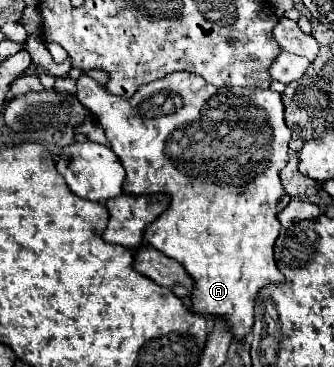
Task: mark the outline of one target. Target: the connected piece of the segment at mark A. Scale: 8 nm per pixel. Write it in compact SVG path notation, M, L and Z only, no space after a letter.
M174 71L168 73L164 79L156 79L148 85L140 85L138 91L132 97L120 97L120 95L112 95L110 91L106 91L102 85L98 85L94 79L90 79L88 75L82 75L78 79L78 93L76 93L78 101L96 117L96 121L102 125L106 139L110 143L110 149L114 151L114 155L122 161L124 169L126 169L126 183L124 183L124 195L154 195L154 193L168 193L170 195L170 205L168 209L144 229L144 241L150 243L154 249L162 251L166 257L176 259L186 273L192 277L194 281L194 289L190 293L190 311L198 313L198 315L208 315L210 319L224 319L228 323L228 331L232 333L232 337L236 341L244 341L246 335L250 333L252 325L254 325L254 301L256 295L270 283L284 283L284 275L278 271L276 263L274 263L274 241L280 235L280 221L276 217L278 213L278 201L282 197L282 183L280 183L280 169L288 163L288 141L290 141L290 129L284 123L284 105L280 99L280 93L272 91L272 89L248 89L248 87L214 87L210 83L206 83L204 79L200 79L198 75L190 73L190 71Z

